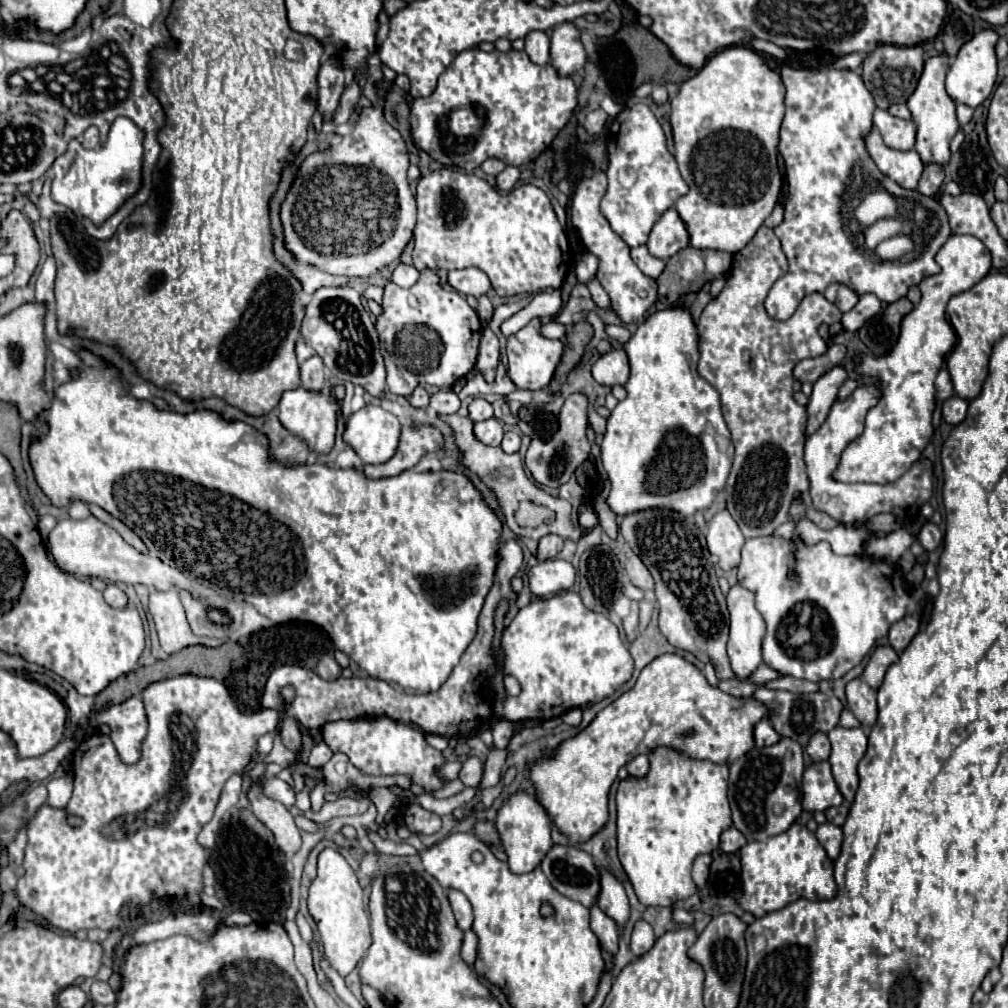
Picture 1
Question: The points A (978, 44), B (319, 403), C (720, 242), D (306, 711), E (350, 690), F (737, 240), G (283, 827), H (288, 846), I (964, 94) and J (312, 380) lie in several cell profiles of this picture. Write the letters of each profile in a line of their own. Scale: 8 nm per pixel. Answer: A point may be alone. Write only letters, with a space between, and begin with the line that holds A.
A I
B
C F
D E
G H
J

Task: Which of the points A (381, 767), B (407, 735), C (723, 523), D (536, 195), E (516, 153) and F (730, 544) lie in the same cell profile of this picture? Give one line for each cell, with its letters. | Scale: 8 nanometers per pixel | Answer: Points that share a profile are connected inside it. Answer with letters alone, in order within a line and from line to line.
A B
C F
D
E

